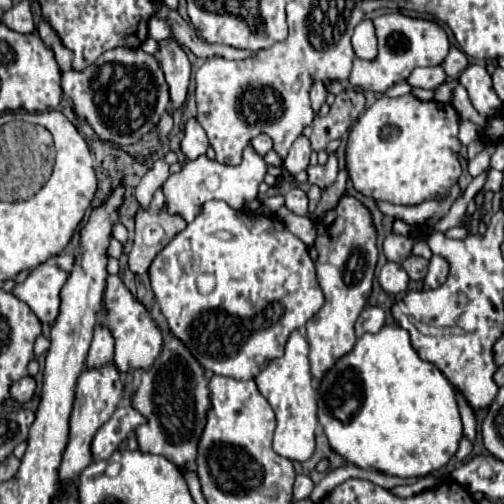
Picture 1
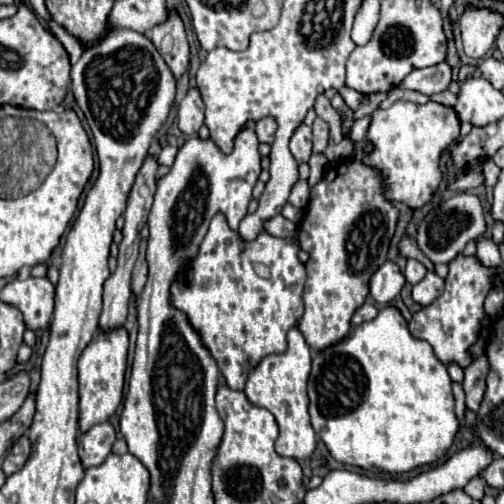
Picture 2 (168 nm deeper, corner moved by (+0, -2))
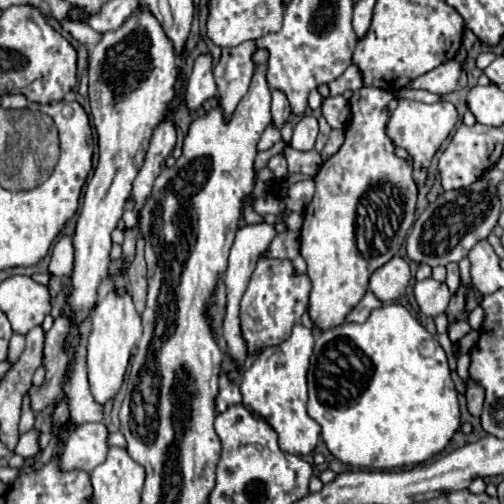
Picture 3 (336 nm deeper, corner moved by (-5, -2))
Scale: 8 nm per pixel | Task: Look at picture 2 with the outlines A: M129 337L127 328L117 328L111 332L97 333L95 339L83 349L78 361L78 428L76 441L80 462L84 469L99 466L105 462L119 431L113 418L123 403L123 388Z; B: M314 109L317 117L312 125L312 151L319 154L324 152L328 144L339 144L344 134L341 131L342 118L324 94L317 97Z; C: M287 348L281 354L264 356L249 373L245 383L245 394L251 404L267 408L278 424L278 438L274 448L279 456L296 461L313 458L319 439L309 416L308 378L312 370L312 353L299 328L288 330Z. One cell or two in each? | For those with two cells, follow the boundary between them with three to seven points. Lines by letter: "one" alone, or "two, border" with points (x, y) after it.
A: two, border (111, 420), (95, 423), (85, 432), (79, 434)
B: two, border (317, 117), (322, 118), (328, 124), (328, 143)
C: one

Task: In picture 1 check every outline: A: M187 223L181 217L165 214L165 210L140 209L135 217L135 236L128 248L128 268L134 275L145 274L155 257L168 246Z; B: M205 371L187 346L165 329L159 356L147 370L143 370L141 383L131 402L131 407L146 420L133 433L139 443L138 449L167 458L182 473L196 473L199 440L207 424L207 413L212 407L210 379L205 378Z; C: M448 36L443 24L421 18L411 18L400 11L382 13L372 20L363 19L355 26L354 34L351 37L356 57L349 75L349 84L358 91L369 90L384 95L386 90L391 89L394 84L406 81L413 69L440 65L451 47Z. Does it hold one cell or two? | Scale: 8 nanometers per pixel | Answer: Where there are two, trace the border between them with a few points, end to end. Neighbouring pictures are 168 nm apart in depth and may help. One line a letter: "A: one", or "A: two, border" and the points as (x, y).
A: one
B: one
C: two, border (373, 19), (377, 51), (370, 59), (356, 57)

